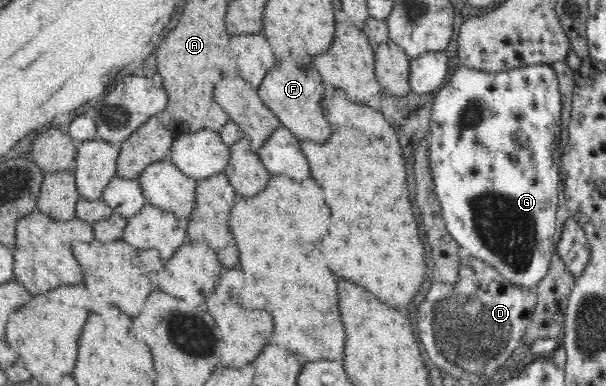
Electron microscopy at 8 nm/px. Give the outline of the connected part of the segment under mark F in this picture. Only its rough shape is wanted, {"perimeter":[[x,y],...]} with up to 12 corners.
{"perimeter":[[302,50],[276,60],[257,90],[299,140],[320,143],[332,129],[324,84]]}

